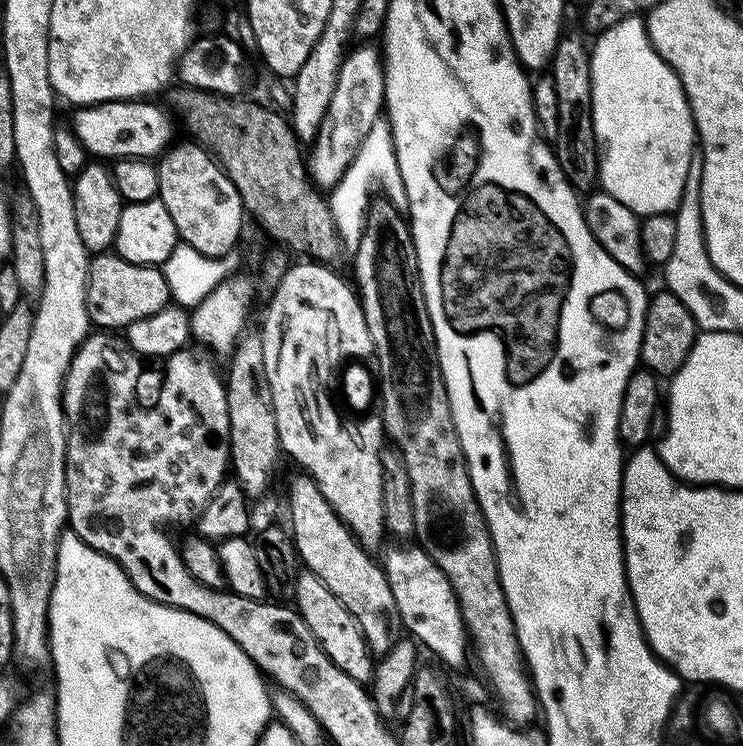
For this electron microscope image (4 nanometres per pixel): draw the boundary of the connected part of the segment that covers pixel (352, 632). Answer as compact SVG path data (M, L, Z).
M307 570L297 575L293 590L296 596L295 607L323 647L324 653L348 677L363 684L369 683L373 679L373 657L356 619L342 606L341 600L316 575Z

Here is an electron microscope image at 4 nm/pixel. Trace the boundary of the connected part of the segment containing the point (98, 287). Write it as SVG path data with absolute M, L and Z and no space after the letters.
M96 254L88 265L88 285L86 286L86 310L88 319L100 330L124 330L129 324L138 322L138 318L150 318L158 310L169 307L170 297L166 278L159 267L151 264L126 262L119 254Z

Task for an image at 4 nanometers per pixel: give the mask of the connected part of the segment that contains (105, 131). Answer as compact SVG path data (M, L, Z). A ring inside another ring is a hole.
M143 99L111 100L105 104L80 106L75 109L76 117L72 120L72 128L76 131L81 146L92 155L89 157L99 158L104 162L151 161L159 157L174 140L173 117L163 107L160 109L158 105L152 103L156 102L145 102Z

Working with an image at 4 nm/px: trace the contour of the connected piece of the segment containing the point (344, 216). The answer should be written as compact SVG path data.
M384 118L378 119L373 128L366 134L356 156L344 172L344 176L330 192L332 217L337 230L340 232L340 239L345 245L354 246L360 240L360 234L366 227L370 201L373 199L372 191L376 187L384 188L385 193L383 192L383 195L389 201L400 202L404 200L404 183L398 170L396 151L392 141L392 129L389 128L388 121Z

